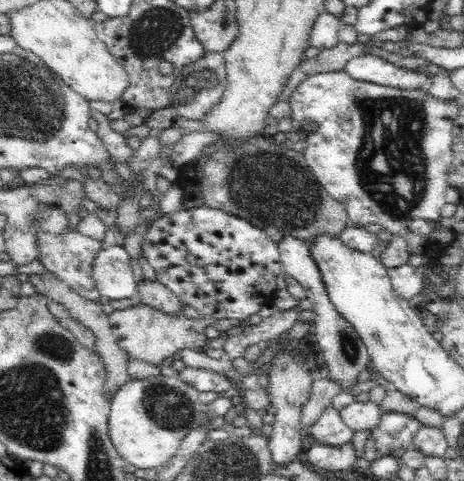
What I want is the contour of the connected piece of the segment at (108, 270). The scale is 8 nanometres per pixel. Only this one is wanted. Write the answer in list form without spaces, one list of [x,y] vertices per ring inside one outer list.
[[[104,245],[92,262],[92,279],[99,296],[107,300],[125,300],[137,293],[130,256],[123,246]]]

